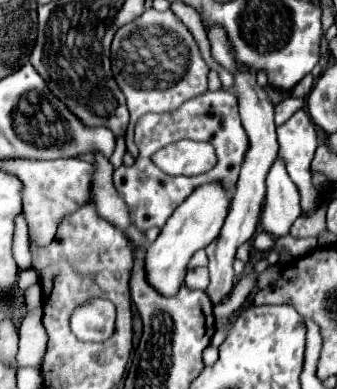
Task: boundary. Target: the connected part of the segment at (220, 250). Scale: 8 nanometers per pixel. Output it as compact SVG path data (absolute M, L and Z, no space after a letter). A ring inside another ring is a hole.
M218 26L210 28L208 38L212 44L212 56L234 74L234 84L236 84L236 92L238 92L238 104L240 104L240 118L242 118L242 124L248 130L248 138L250 138L250 150L246 152L246 162L242 164L238 186L236 186L236 192L230 200L226 222L224 222L218 238L214 240L214 244L210 244L206 248L206 254L210 258L210 264L208 264L210 286L208 286L206 294L210 296L210 300L214 304L220 304L222 300L226 300L226 296L230 294L230 290L234 286L232 264L236 260L236 250L240 244L248 242L254 236L256 226L260 222L260 212L262 212L262 204L266 198L264 180L266 180L266 174L270 170L270 162L274 162L274 156L278 156L278 142L276 142L276 126L274 126L274 104L270 102L266 90L258 88L254 74L240 74L238 72L238 66L234 64L230 42L228 42L226 32L222 28L218 28Z

